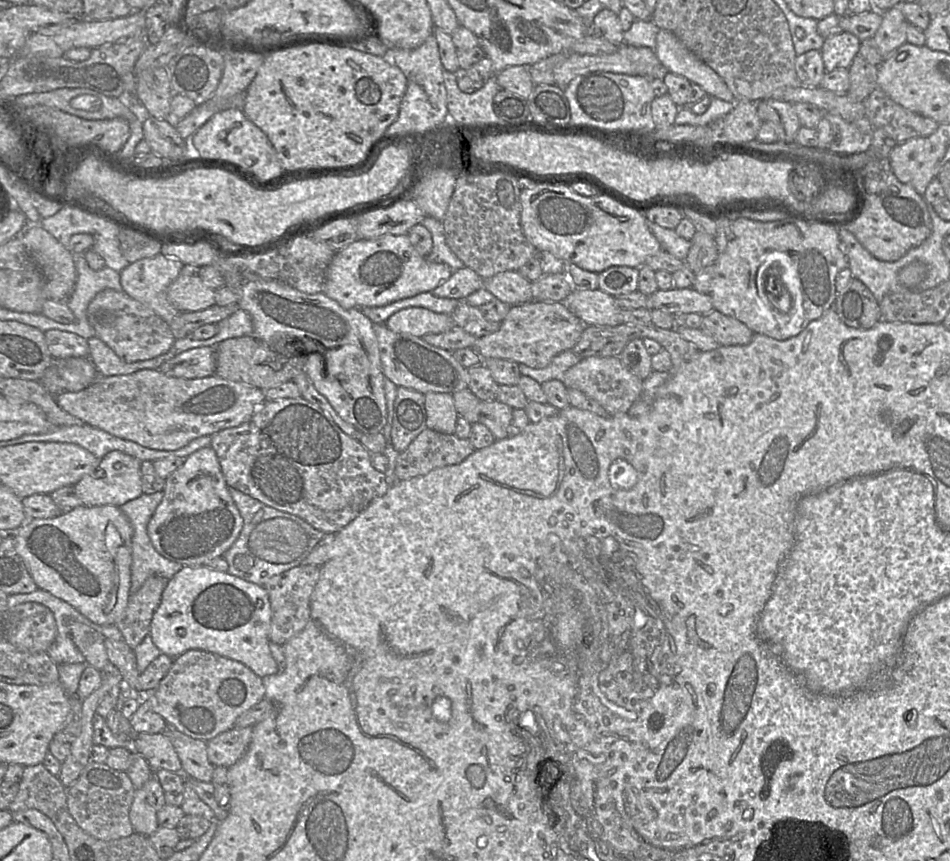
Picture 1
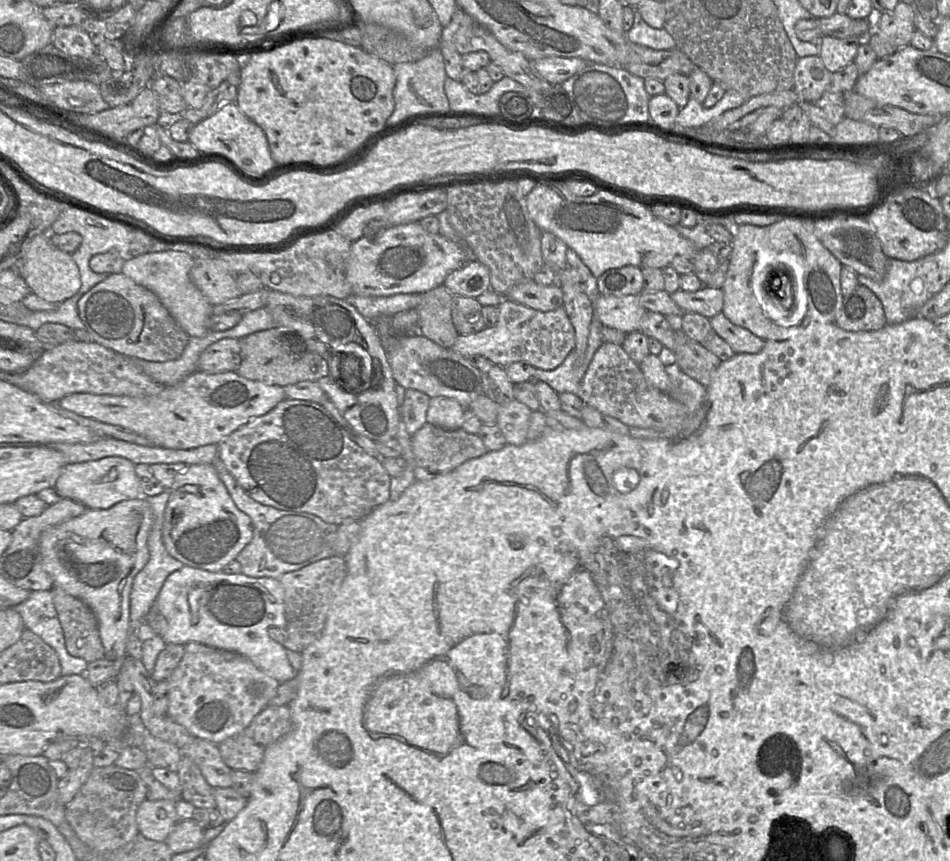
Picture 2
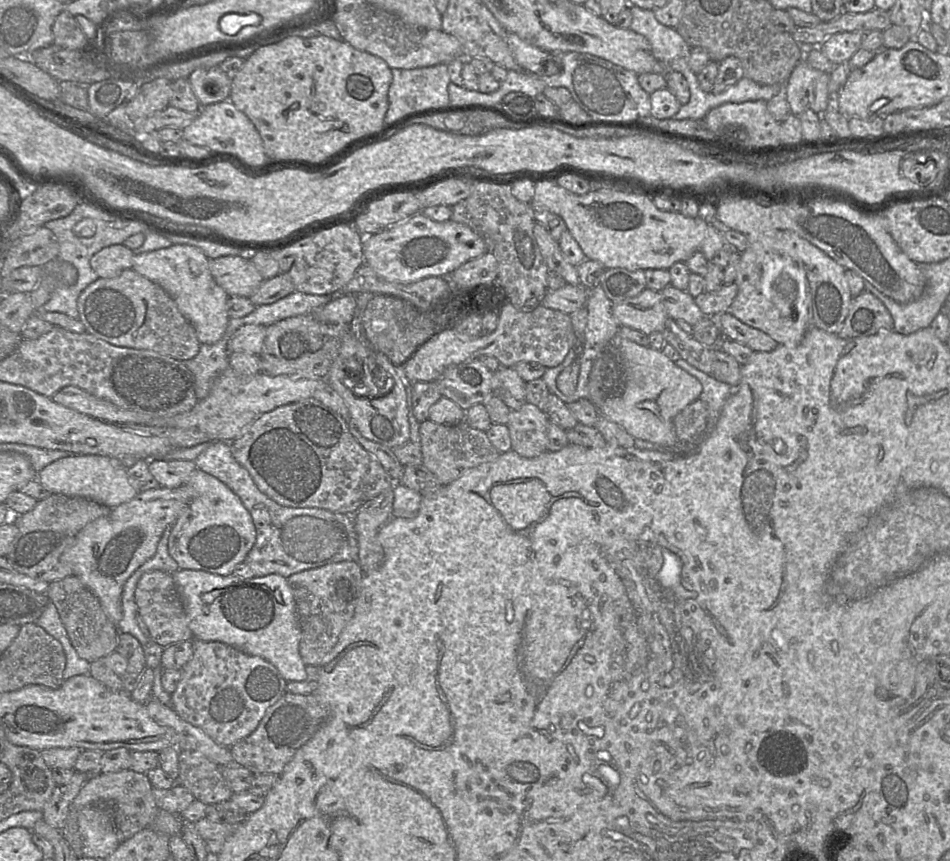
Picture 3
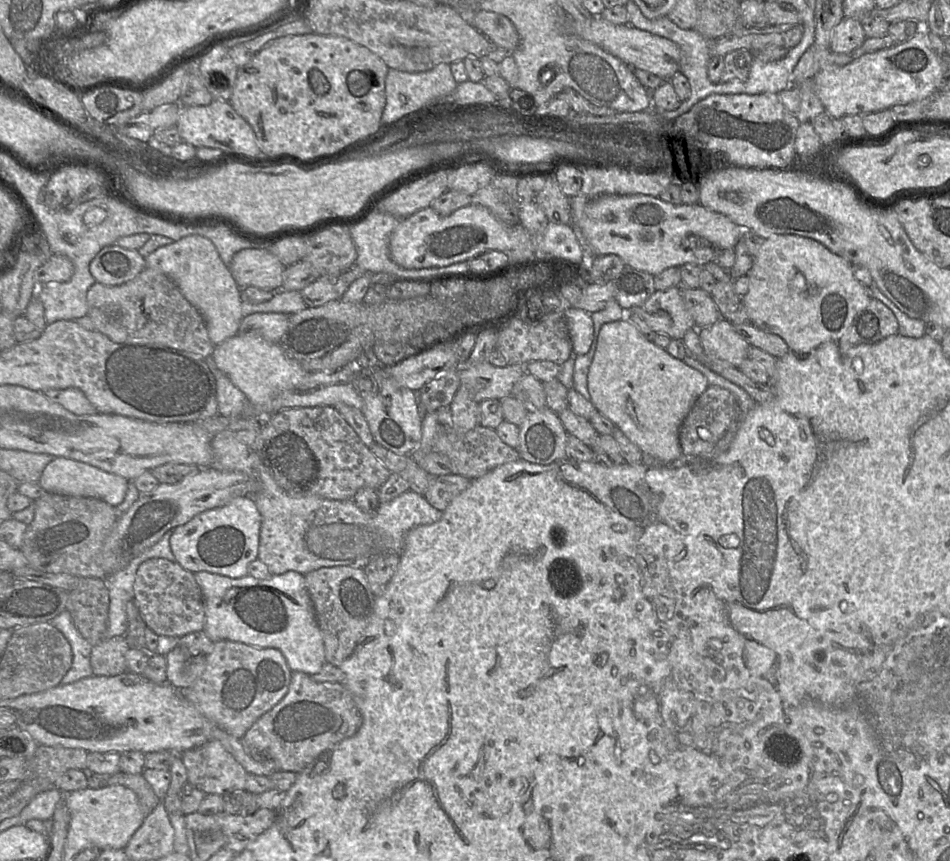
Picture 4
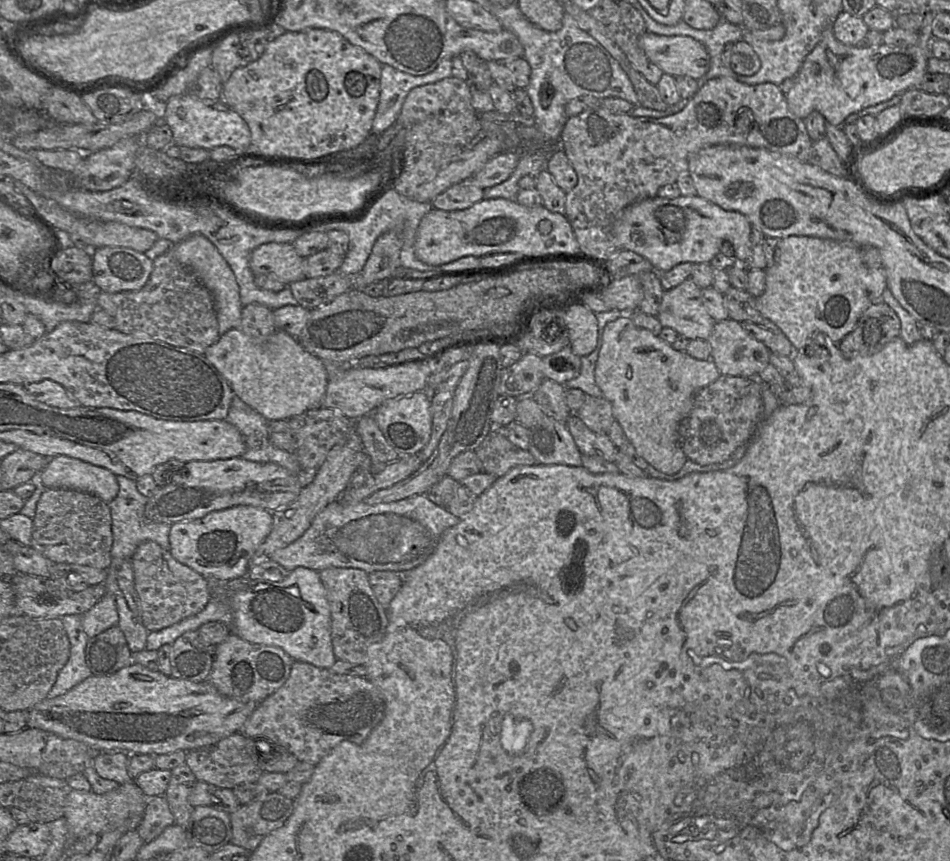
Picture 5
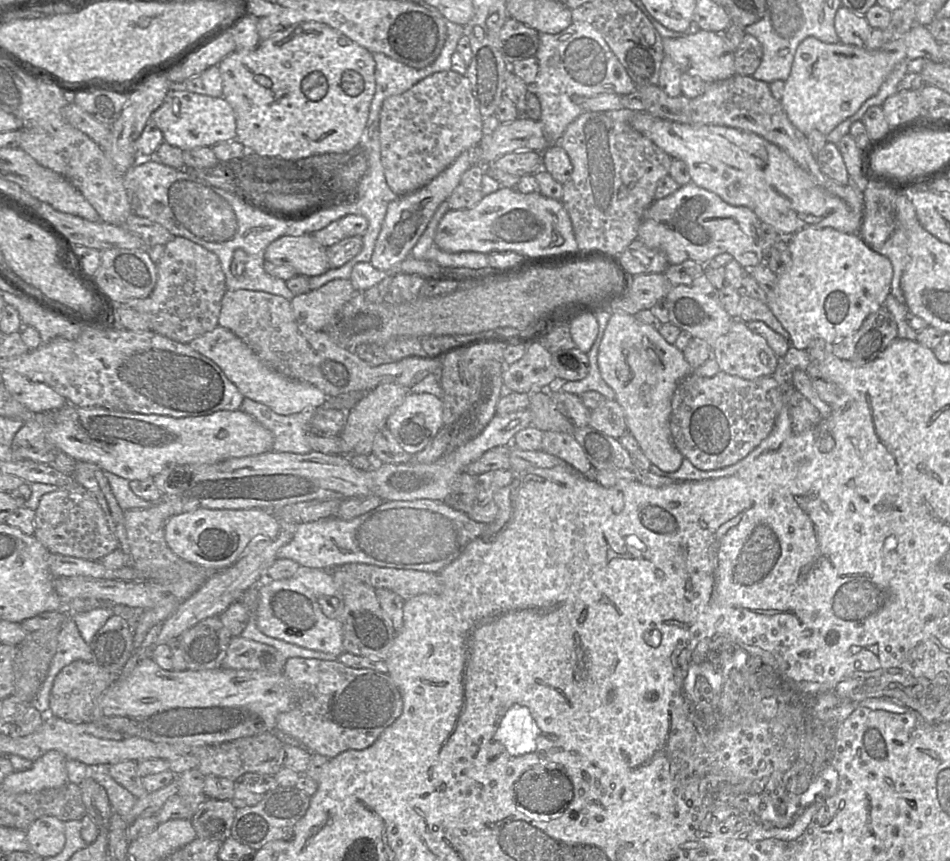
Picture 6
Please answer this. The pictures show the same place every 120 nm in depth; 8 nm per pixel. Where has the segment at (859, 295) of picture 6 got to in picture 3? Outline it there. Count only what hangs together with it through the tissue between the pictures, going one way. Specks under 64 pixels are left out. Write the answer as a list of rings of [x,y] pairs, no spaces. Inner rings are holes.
[[[791,230],[746,236],[749,245],[740,253],[734,281],[738,293],[726,312],[788,347],[798,345],[811,326],[837,334],[852,302],[846,269]]]

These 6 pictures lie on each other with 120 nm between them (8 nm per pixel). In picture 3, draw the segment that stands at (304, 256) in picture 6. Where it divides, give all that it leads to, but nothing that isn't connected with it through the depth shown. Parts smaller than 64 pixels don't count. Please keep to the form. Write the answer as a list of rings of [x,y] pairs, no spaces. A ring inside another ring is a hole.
[[[243,256],[209,259],[209,270],[215,282],[230,297],[250,297],[264,279],[253,262]]]

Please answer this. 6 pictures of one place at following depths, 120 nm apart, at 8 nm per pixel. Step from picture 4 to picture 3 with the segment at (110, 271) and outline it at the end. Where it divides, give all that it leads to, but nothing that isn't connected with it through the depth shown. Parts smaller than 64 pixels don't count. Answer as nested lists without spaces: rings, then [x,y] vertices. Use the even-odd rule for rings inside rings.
[[[115,244],[101,249],[90,259],[90,267],[99,278],[114,278],[124,270],[132,269],[133,250],[124,244]]]

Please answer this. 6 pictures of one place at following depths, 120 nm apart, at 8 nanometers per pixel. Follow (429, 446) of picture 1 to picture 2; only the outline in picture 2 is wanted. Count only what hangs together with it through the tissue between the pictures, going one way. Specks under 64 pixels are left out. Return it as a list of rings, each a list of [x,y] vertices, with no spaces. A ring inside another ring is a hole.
[[[425,423],[412,435],[411,443],[415,459],[414,477],[423,481],[450,472],[464,462],[488,452],[477,434],[467,433],[462,428],[447,430],[430,423]]]

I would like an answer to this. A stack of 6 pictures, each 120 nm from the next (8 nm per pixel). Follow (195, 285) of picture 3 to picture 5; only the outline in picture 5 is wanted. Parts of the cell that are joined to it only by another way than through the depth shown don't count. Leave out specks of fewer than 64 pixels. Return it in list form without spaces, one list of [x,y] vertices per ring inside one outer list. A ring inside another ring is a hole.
[[[194,234],[174,245],[174,255],[180,263],[189,267],[197,275],[201,283],[212,294],[218,320],[219,336],[237,328],[240,324],[243,309],[239,286],[231,268],[214,244],[205,236]]]

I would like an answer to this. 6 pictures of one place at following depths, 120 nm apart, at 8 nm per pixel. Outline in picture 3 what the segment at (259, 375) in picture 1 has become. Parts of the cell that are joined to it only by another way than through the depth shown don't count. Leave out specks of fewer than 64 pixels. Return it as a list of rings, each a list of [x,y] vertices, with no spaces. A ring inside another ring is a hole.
[[[312,314],[280,320],[267,327],[259,354],[261,372],[270,376],[324,379],[336,359],[341,345],[341,329],[318,321]]]

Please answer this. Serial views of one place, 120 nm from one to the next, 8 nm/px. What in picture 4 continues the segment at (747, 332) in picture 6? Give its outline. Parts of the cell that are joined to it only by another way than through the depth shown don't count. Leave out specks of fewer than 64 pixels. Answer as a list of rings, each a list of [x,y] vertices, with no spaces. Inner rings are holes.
[[[721,318],[715,323],[700,328],[700,340],[704,353],[725,360],[735,367],[748,358],[750,344],[727,319]]]

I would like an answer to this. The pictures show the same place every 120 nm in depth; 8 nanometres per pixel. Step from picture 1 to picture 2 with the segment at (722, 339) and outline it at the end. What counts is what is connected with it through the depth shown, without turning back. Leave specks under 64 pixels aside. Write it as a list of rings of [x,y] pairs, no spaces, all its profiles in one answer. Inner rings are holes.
[[[722,312],[709,320],[713,332],[724,339],[735,354],[754,354],[763,349],[764,340],[751,333],[748,329],[731,323]]]

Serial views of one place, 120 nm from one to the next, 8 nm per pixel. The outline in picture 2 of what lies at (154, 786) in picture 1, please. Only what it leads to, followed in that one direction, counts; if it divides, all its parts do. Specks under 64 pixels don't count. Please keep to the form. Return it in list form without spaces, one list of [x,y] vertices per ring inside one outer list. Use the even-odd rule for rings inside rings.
[[[144,800],[136,813],[139,833],[149,840],[165,842],[170,831],[178,822],[176,802],[171,800]]]

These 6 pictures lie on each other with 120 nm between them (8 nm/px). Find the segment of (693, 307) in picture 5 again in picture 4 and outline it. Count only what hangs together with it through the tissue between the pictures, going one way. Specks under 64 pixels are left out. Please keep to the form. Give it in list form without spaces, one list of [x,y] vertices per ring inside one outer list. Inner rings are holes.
[[[680,286],[656,290],[647,300],[627,313],[639,315],[656,333],[664,333],[671,339],[683,339],[686,331],[696,328],[685,307]]]

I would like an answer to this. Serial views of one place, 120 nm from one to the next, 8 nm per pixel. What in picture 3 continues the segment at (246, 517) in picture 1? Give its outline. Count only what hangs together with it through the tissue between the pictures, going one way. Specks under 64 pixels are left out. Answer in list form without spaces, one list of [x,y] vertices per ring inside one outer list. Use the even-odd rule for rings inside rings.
[[[230,442],[210,443],[209,447],[195,460],[195,463],[198,469],[227,485],[249,511],[256,528],[256,541],[244,562],[249,565],[255,576],[280,574],[287,578],[297,572],[325,564],[358,560],[359,547],[353,515],[316,507],[287,507],[278,504],[258,489],[249,472],[235,460]]]

